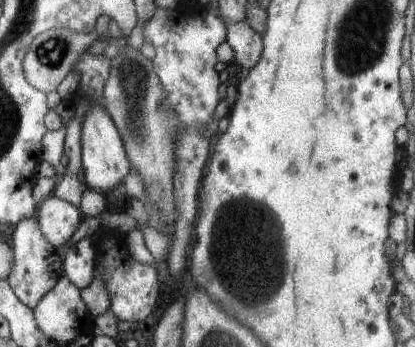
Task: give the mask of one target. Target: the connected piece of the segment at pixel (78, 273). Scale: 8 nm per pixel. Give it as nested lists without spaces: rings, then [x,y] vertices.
[[[94,235],[80,239],[67,253],[62,256],[65,277],[77,287],[87,289],[93,281],[94,265],[97,251]]]

